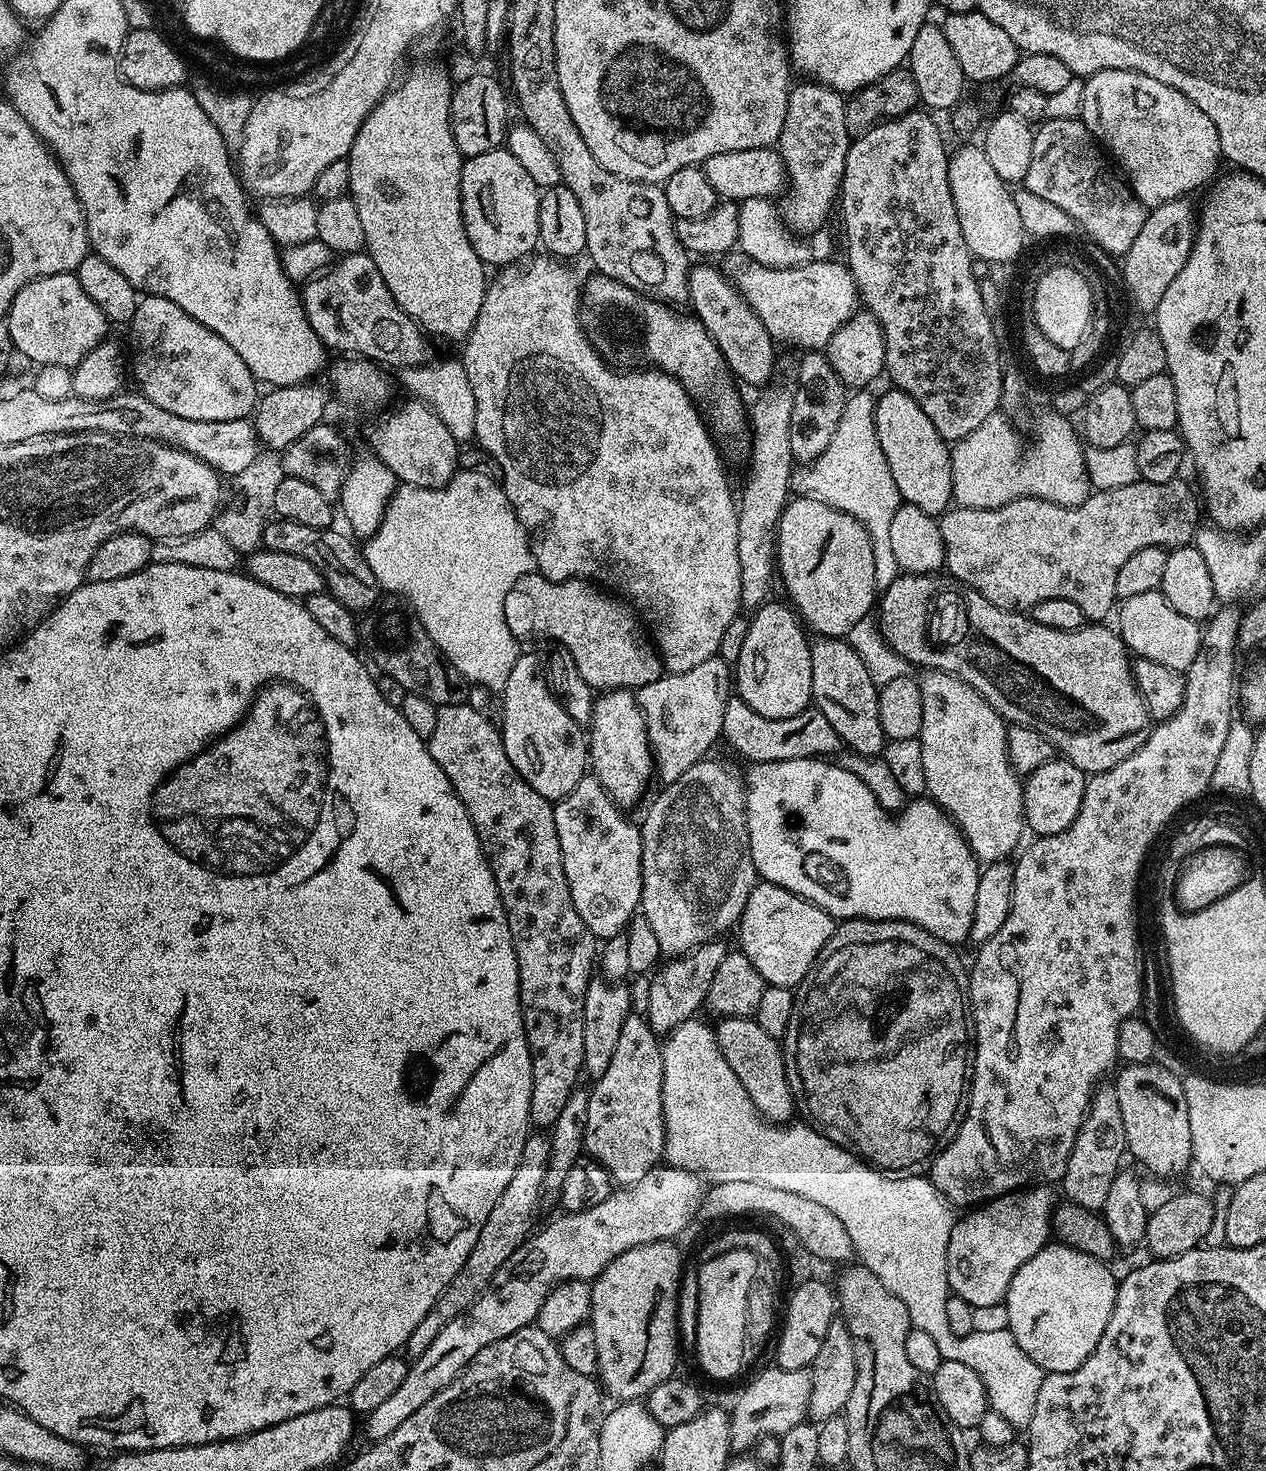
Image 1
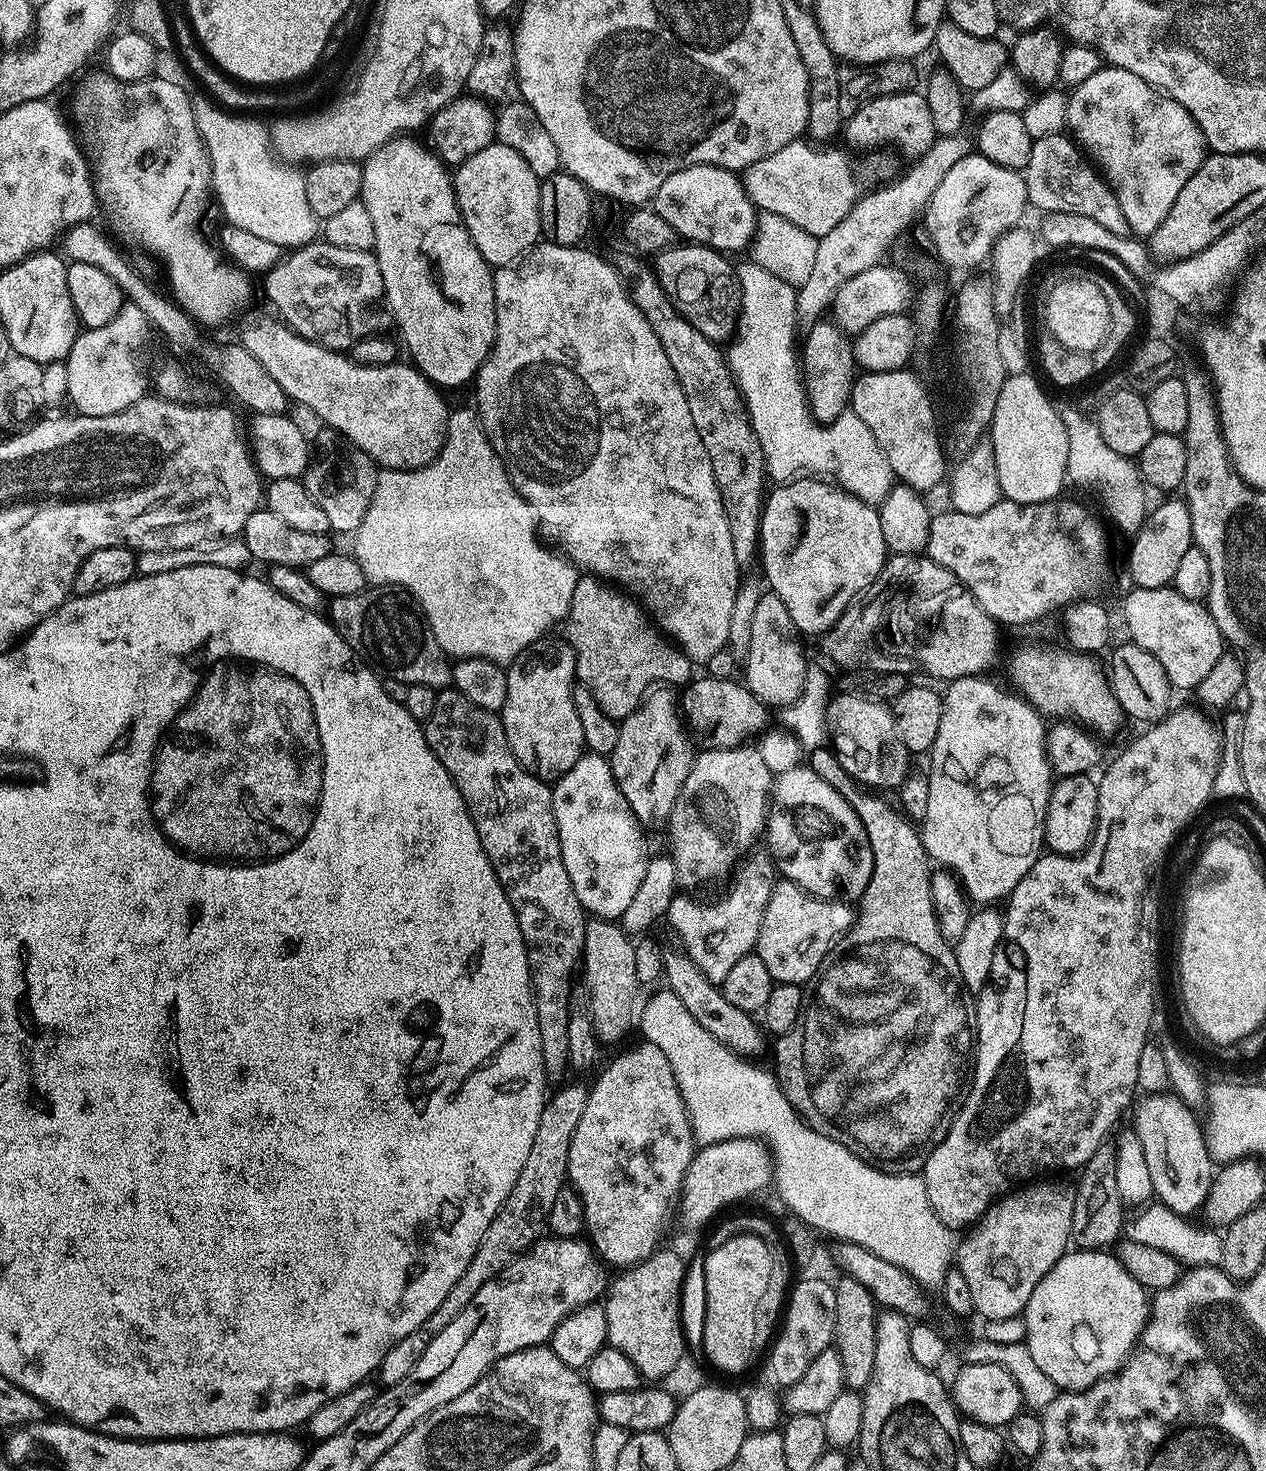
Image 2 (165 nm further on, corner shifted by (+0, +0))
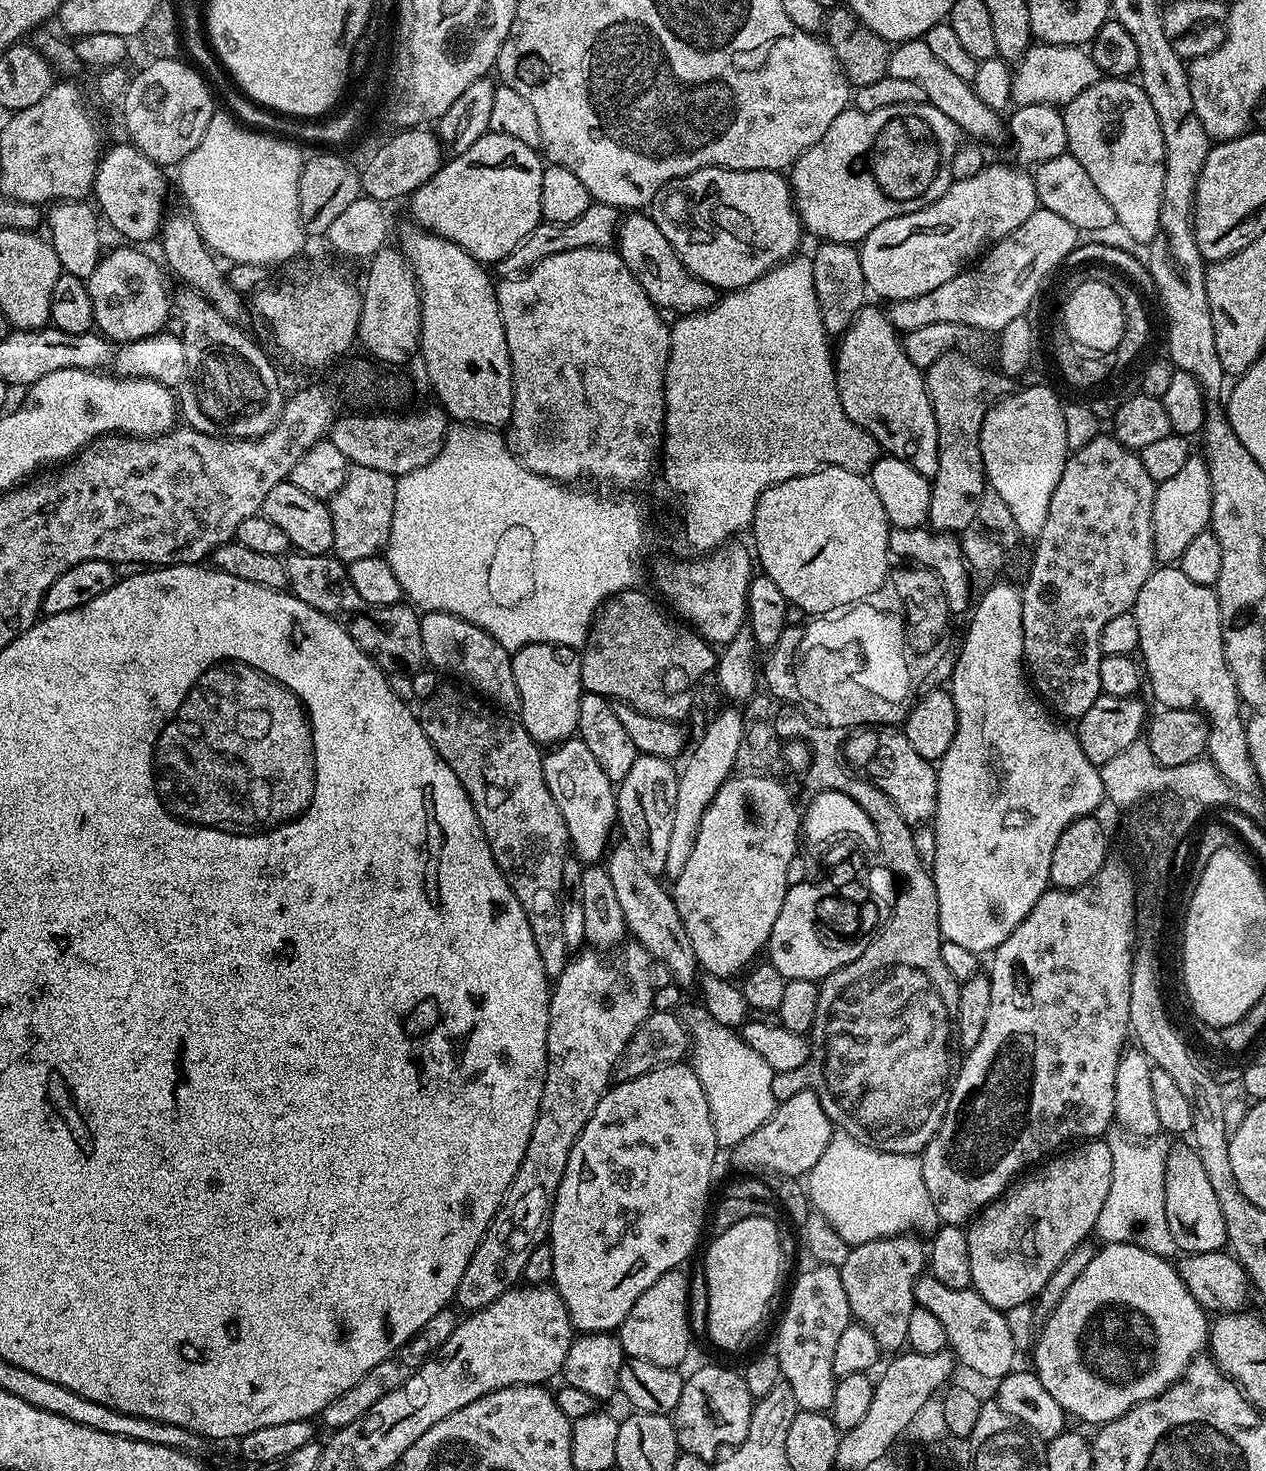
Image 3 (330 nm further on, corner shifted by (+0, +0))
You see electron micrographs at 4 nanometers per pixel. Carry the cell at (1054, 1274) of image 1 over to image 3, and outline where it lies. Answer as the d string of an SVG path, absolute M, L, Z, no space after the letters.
M1104 1244L1097 1251L1090 1266L1086 1266L1086 1270L1082 1270L1082 1274L1078 1274L1078 1278L1074 1278L1074 1286L1070 1286L1070 1290L1066 1290L1066 1294L1062 1298L1062 1302L1058 1302L1054 1314L1050 1314L1050 1318L1039 1329L1034 1340L1034 1349L1036 1348L1034 1371L1042 1382L1042 1386L1046 1386L1046 1390L1050 1390L1054 1402L1058 1402L1058 1406L1062 1406L1069 1417L1077 1416L1078 1419L1092 1424L1091 1426L1109 1424L1110 1421L1117 1420L1119 1416L1124 1416L1134 1406L1154 1398L1164 1392L1169 1385L1175 1384L1196 1356L1205 1349L1210 1331L1209 1317L1206 1315L1205 1309L1201 1308L1199 1302L1194 1298L1194 1294L1190 1294L1190 1290L1186 1290L1186 1284L1182 1282L1177 1265L1171 1264L1172 1262L1171 1259L1154 1254L1142 1246Z

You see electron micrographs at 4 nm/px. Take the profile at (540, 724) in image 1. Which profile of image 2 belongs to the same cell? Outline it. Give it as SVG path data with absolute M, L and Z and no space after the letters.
M567 639L536 640L513 663L507 665L508 689L502 719L510 750L530 774L545 782L560 779L584 755L582 722L574 710L572 689L577 683L576 651Z

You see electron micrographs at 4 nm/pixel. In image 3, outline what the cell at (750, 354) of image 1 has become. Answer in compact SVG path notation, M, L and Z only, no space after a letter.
M628 214L621 219L614 241L615 251L620 253L622 262L626 262L626 270L634 274L638 286L652 299L657 309L669 308L677 314L704 312L711 308L718 299L717 289L702 282L680 261L674 246L658 230L658 226L648 214Z

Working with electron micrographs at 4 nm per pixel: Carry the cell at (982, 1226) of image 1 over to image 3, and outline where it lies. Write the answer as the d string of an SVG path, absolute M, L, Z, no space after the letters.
M1097 1138L1069 1147L1063 1154L1053 1155L1032 1171L1009 1183L1004 1193L981 1208L966 1228L972 1287L978 1294L982 1294L982 1298L986 1298L986 1302L990 1302L990 1306L1001 1310L1035 1301L1042 1286L1046 1286L1050 1274L1062 1266L1062 1258L1066 1258L1070 1250L1074 1250L1093 1233L1098 1214L1109 1194L1110 1179L1113 1177L1113 1155L1110 1154L1107 1141Z

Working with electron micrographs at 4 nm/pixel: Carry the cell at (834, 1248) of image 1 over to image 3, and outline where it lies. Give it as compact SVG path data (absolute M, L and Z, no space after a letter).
M923 1274L917 1278L913 1294L919 1307L930 1310L930 1314L935 1314L942 1321L948 1348L961 1365L997 1381L1013 1371L1015 1364L1012 1363L1018 1356L1018 1350L1014 1346L1014 1338L1010 1338L1006 1315L1001 1309L990 1306L990 1302L986 1302L986 1298L982 1298L982 1294L978 1294L975 1288L950 1290L950 1286L942 1286L938 1278Z

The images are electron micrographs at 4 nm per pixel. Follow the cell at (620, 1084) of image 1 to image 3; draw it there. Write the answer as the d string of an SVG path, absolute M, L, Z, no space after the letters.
M687 1063L678 1064L661 1064L660 1067L650 1070L646 1074L642 1074L633 1080L621 1080L613 1083L608 1091L604 1093L603 1098L598 1102L598 1106L594 1106L594 1114L590 1114L590 1118L586 1122L586 1126L582 1130L582 1134L578 1134L578 1138L574 1142L574 1146L568 1155L566 1162L566 1170L562 1174L562 1182L558 1186L558 1194L556 1201L552 1207L552 1214L546 1229L546 1242L552 1247L552 1278L551 1287L555 1288L558 1295L562 1298L562 1302L566 1306L566 1310L572 1319L573 1329L577 1333L586 1332L611 1332L615 1333L619 1329L621 1322L626 1318L626 1314L630 1314L630 1306L634 1306L634 1302L638 1302L638 1298L642 1298L642 1294L646 1294L646 1290L650 1290L650 1286L654 1286L654 1282L658 1282L658 1278L662 1278L662 1274L679 1269L680 1264L692 1251L696 1248L696 1243L700 1240L700 1227L705 1227L706 1213L710 1208L710 1200L708 1204L708 1191L712 1188L712 1171L716 1168L716 1152L718 1153L718 1145L716 1135L714 1134L714 1122L710 1118L710 1106L706 1102L706 1090L702 1090L702 1082L698 1078L698 1074L694 1074L694 1070Z

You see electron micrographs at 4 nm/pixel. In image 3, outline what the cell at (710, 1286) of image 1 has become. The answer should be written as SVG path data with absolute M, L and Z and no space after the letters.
M751 1216L742 1218L742 1222L737 1222L730 1226L730 1230L717 1232L711 1238L712 1245L708 1248L708 1253L704 1256L704 1284L708 1287L708 1336L712 1339L712 1344L716 1348L725 1348L726 1351L732 1352L760 1323L764 1320L764 1315L768 1312L768 1307L772 1304L772 1295L776 1292L776 1287L780 1284L780 1228L776 1220L762 1218L761 1216Z

